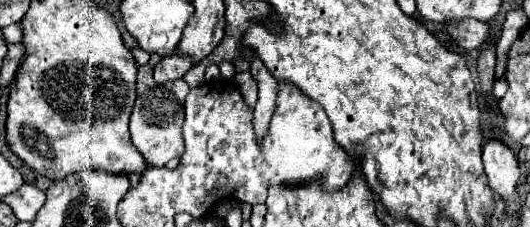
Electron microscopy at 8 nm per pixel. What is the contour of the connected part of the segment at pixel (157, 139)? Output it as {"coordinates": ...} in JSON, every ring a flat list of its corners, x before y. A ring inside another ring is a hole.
{"coordinates":[[142,65,136,77,136,105,130,119,130,133,132,143,142,153,142,157,152,167,164,167,172,157,180,157,184,153,182,141,182,123,184,123,184,97,188,95,190,87,184,79,168,81,164,85,156,83,152,77,150,65]]}

